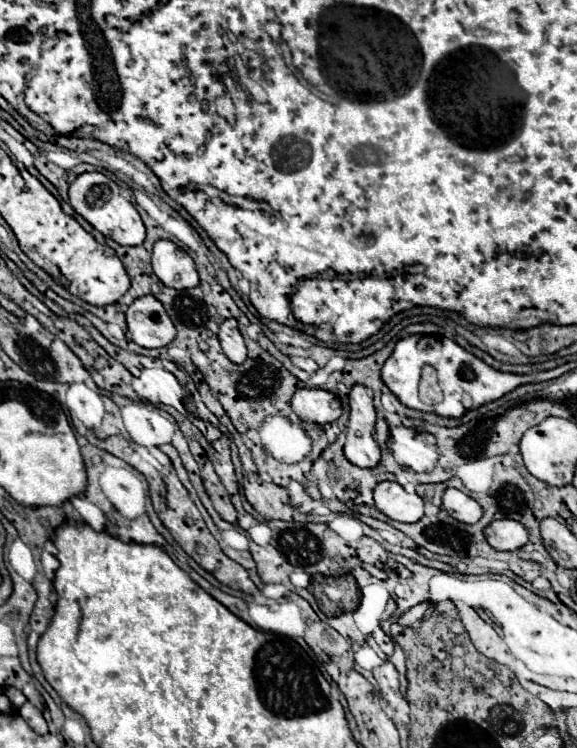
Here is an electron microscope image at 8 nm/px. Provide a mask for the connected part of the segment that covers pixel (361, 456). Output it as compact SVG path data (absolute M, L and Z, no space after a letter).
M353 386L348 397L350 415L345 456L359 468L375 468L381 460L381 450L373 438L376 422L373 392L365 386Z

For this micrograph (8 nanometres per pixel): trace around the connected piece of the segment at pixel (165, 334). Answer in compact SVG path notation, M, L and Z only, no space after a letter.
M141 296L127 308L131 340L143 348L163 348L175 338L175 326L155 296Z

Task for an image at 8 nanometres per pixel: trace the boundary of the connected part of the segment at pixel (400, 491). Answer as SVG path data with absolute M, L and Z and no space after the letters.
M397 482L377 484L373 500L379 512L397 522L417 522L423 516L423 500L417 494L409 494Z

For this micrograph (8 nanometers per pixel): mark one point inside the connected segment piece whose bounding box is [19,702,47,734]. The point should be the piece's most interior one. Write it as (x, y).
(33, 717)

